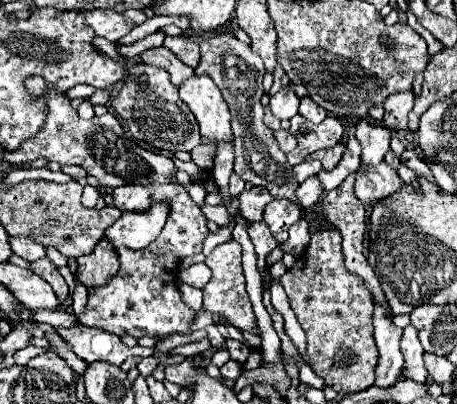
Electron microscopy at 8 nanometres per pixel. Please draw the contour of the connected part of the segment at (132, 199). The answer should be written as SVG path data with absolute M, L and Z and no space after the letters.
M125 184L119 188L113 188L111 192L115 206L121 212L143 212L147 208L151 208L155 202L163 202L169 200L171 202L171 212L169 218L159 234L159 238L149 244L145 250L129 250L129 248L117 248L119 254L119 272L109 278L105 284L97 286L97 288L89 288L89 298L87 298L87 306L85 312L79 316L79 324L83 326L91 326L91 328L99 328L105 330L109 334L117 334L117 336L133 336L133 338L167 338L175 332L189 332L189 326L193 324L195 312L183 304L181 296L179 296L179 288L177 288L177 266L181 262L181 256L193 256L201 252L201 244L205 240L205 236L209 234L207 226L205 226L205 216L201 212L201 208L191 200L191 196L187 194L187 190L179 184Z

